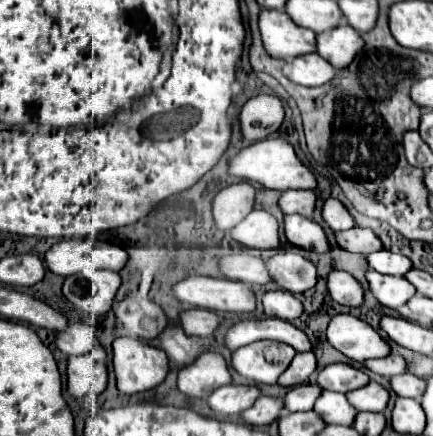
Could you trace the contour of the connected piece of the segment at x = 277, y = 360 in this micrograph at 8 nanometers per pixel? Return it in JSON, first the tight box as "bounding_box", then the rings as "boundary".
{"bounding_box":[233,340,297,384],"boundary":[[[259,340],[259,342],[247,344],[247,346],[243,346],[243,348],[239,348],[239,350],[233,352],[233,368],[235,368],[241,376],[253,380],[255,384],[277,384],[277,378],[279,378],[279,376],[283,374],[283,370],[291,364],[291,360],[293,360],[295,354],[297,354],[297,352],[295,352],[291,346],[283,344],[283,342]]]}

